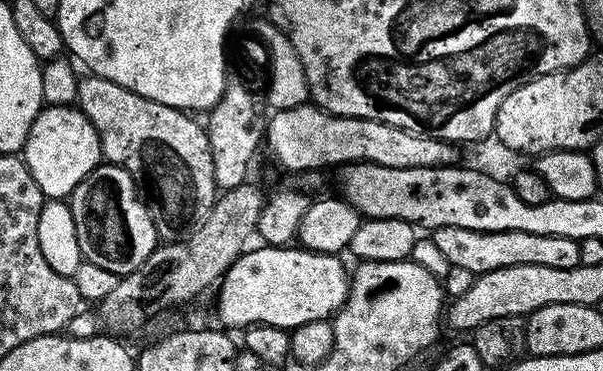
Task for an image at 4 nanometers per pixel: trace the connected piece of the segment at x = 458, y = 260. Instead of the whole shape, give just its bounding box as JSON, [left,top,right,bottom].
[432,226,582,276]

